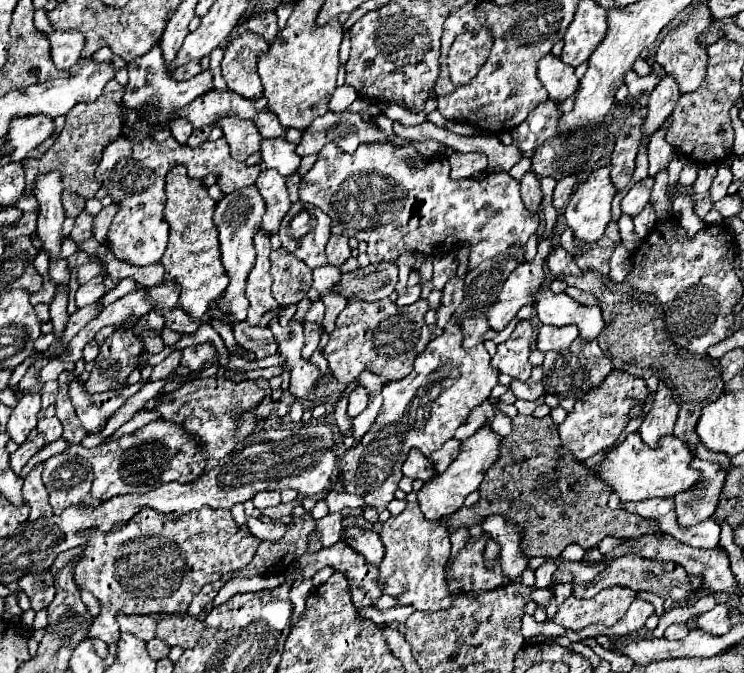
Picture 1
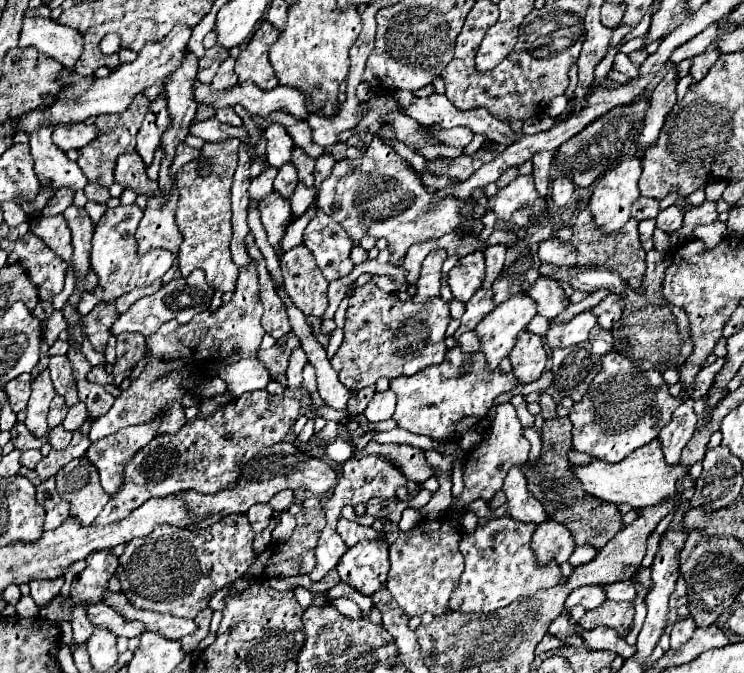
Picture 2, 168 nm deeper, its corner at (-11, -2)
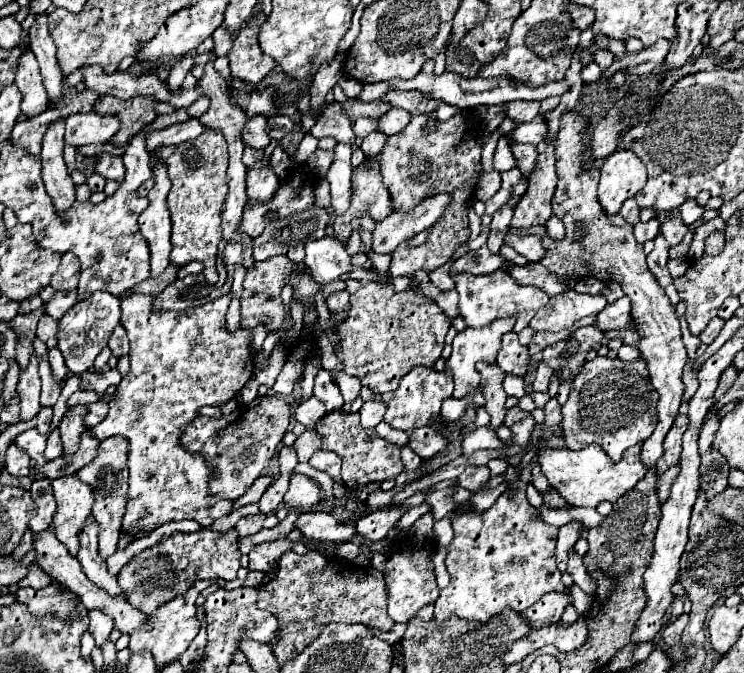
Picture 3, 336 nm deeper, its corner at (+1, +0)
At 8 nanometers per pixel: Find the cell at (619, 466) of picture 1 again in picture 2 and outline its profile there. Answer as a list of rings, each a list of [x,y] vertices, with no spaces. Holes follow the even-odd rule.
[[[652,439],[650,443],[636,449],[634,453],[630,453],[618,463],[604,463],[600,459],[592,459],[586,467],[574,467],[574,475],[580,479],[586,493],[608,503],[616,503],[616,505],[628,503],[634,509],[644,509],[644,507],[660,505],[668,501],[670,497],[676,495],[678,483],[682,485],[682,489],[694,487],[694,479],[688,473],[688,467],[684,467],[682,463],[668,465],[664,461],[658,439]]]

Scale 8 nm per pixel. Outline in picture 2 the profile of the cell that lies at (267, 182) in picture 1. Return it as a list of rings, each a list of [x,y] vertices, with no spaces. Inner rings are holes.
[[[286,163],[284,167],[278,169],[278,175],[274,179],[274,191],[282,195],[282,199],[290,201],[292,199],[292,193],[298,185],[298,175],[296,175],[296,169],[292,163]]]

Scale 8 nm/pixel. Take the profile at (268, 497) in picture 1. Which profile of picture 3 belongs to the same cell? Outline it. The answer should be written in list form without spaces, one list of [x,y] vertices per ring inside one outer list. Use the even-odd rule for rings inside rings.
[[[280,475],[276,481],[274,481],[274,485],[270,485],[268,489],[266,489],[266,493],[262,495],[262,499],[260,499],[260,509],[262,509],[262,513],[276,513],[278,511],[278,507],[282,505],[282,497],[284,497],[284,493],[288,491],[288,481],[290,481],[290,475]]]

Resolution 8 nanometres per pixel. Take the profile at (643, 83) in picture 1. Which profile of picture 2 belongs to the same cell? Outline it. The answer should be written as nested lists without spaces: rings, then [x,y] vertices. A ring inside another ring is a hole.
[[[618,53],[616,55],[616,59],[614,59],[614,69],[616,71],[620,71],[620,73],[624,73],[628,79],[636,79],[636,75],[638,75],[638,67],[628,59],[628,55],[624,55],[624,53]]]

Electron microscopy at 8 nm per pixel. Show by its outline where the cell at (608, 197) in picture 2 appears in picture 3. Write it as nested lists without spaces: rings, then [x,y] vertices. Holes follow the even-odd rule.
[[[632,151],[612,153],[600,169],[598,201],[612,217],[620,211],[622,203],[634,197],[646,185],[646,165]]]

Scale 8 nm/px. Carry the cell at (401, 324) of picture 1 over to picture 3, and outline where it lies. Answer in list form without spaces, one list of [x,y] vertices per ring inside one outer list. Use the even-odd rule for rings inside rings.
[[[360,281],[362,287],[350,297],[350,317],[344,323],[344,341],[340,341],[340,361],[344,363],[344,373],[354,375],[362,381],[362,385],[370,387],[374,393],[386,393],[394,391],[400,385],[400,379],[414,367],[434,367],[434,363],[440,359],[444,349],[444,337],[450,329],[450,319],[442,313],[442,309],[426,297],[424,293],[418,293],[418,283],[410,281],[410,285],[396,293],[392,283],[374,283],[374,281]]]

